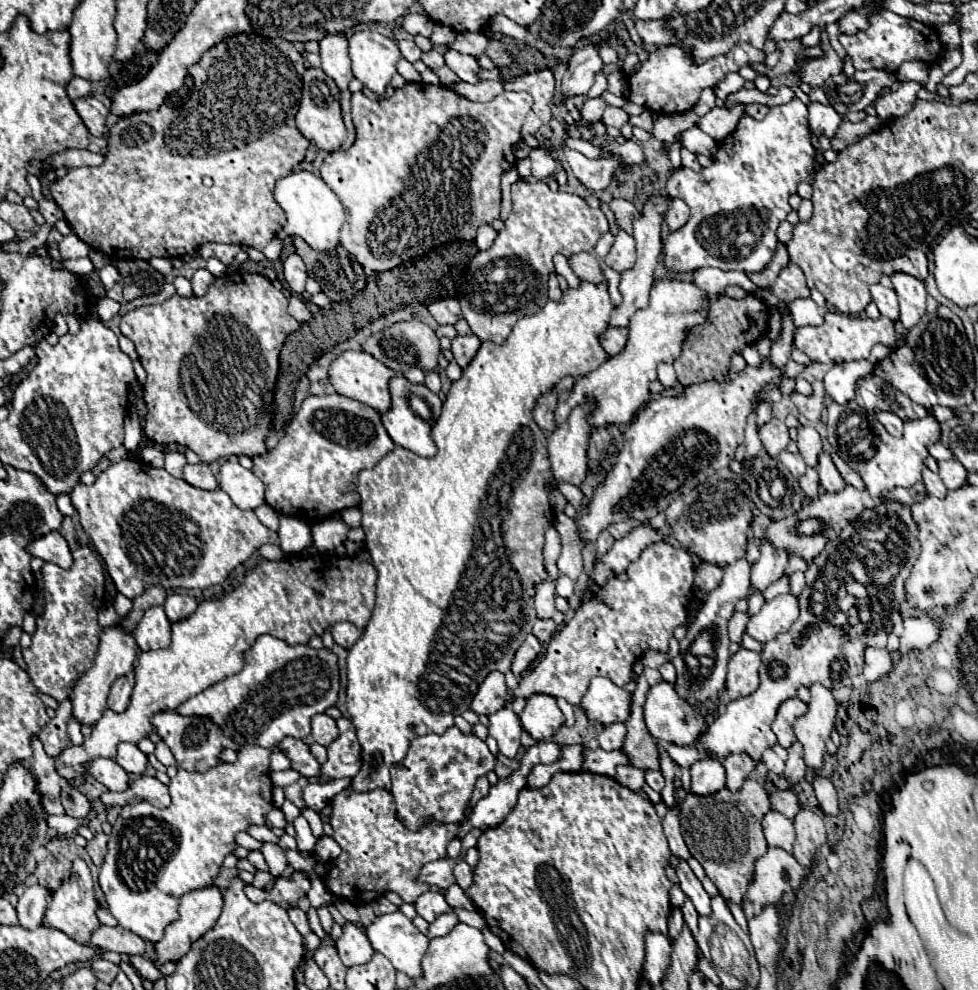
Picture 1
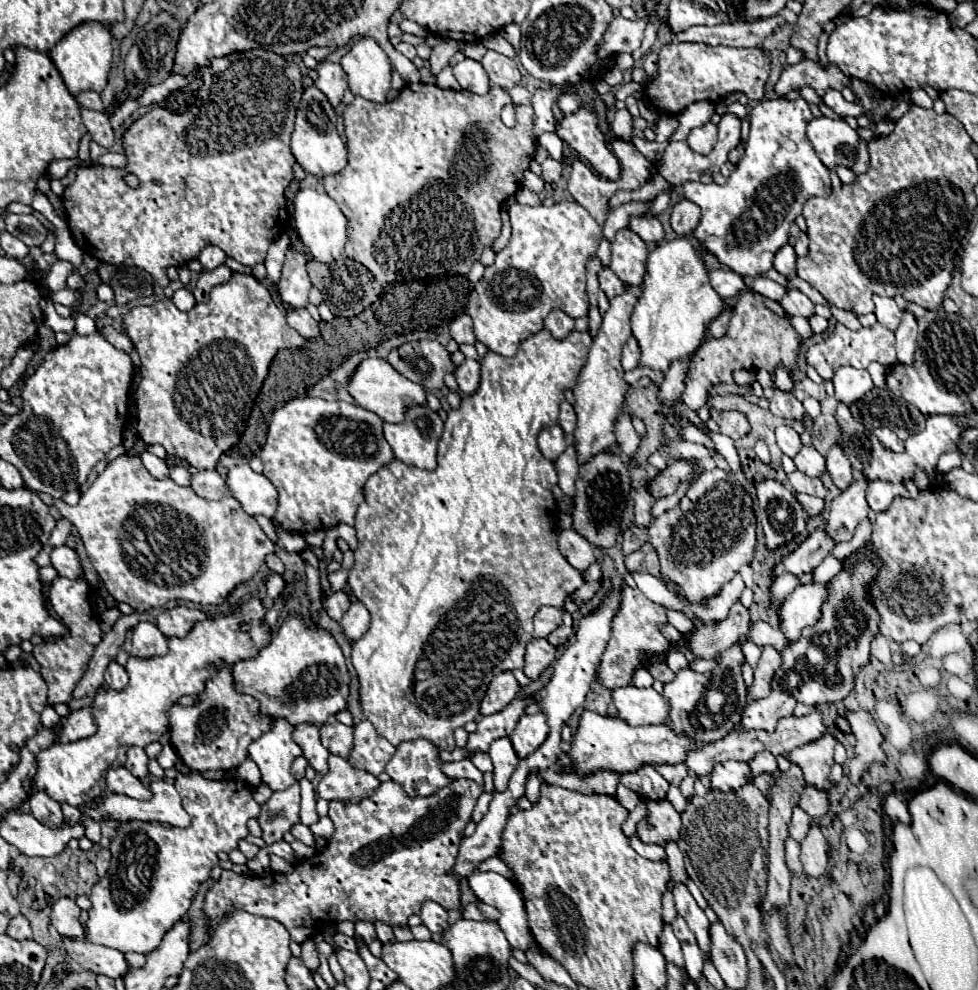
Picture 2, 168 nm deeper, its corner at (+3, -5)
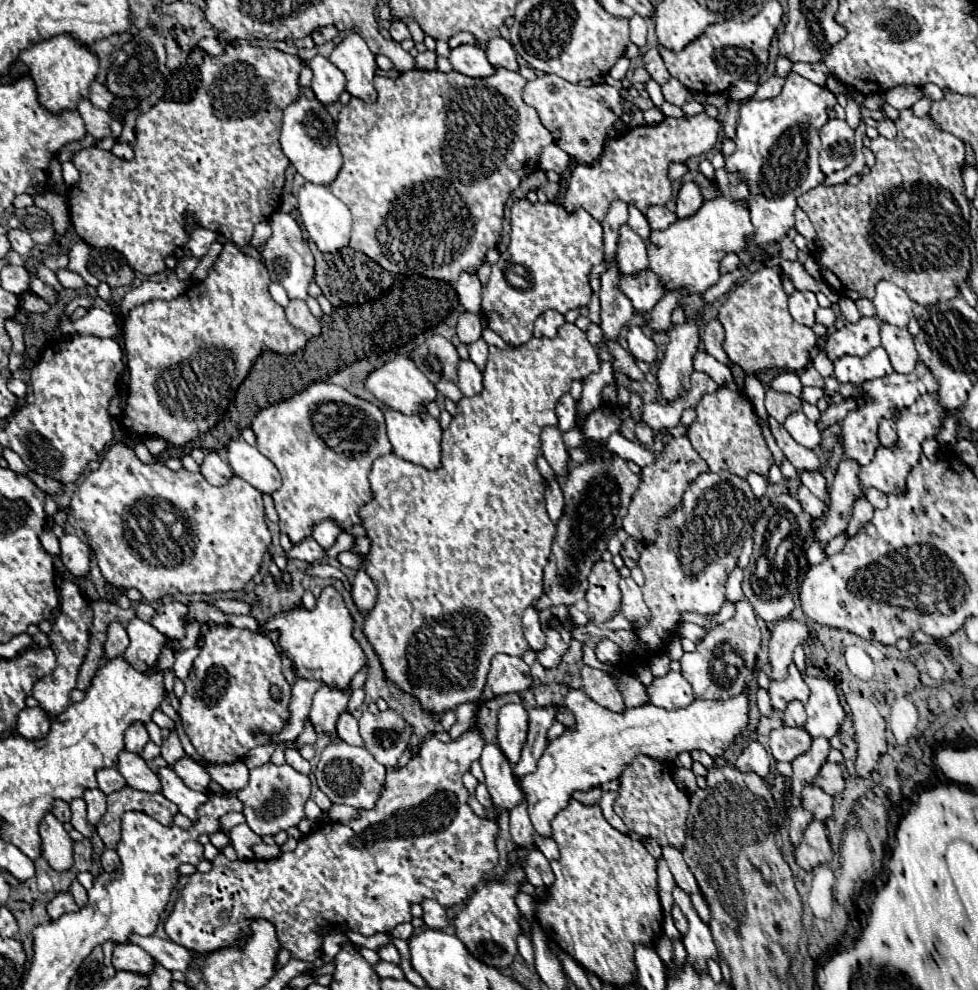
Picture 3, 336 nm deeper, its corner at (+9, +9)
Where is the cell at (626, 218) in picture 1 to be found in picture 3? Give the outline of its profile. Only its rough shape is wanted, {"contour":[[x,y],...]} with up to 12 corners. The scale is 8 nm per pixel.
{"contour":[[651,207],[651,229],[667,229],[677,215],[667,207]]}

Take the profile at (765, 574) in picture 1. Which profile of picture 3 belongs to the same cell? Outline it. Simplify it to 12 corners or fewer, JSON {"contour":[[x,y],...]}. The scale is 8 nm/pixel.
{"contour":[[839,463],[825,523],[815,541],[827,545],[849,525],[853,503],[865,497],[859,463]]}

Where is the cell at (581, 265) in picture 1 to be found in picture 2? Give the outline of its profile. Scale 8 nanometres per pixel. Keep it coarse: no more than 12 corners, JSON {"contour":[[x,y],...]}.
{"contour":[[601,267],[599,289],[609,299],[623,293],[623,283],[609,267]]}

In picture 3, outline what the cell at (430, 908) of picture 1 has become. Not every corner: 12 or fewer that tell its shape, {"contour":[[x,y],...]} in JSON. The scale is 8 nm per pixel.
{"contour":[[425,899],[423,921],[429,929],[449,925],[447,911],[435,901]]}

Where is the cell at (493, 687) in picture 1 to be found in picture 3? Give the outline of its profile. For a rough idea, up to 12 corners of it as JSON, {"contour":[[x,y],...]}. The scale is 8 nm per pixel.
{"contour":[[495,655],[487,685],[495,695],[533,685],[521,657]]}

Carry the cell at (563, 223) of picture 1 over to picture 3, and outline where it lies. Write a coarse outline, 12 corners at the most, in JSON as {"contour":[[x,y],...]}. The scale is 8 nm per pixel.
{"contour":[[517,201],[481,315],[523,345],[547,309],[591,301],[603,229]]}

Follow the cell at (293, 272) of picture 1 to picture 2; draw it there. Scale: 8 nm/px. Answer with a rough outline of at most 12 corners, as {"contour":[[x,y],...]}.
{"contour":[[289,249],[281,299],[295,309],[307,305],[311,289],[305,255]]}

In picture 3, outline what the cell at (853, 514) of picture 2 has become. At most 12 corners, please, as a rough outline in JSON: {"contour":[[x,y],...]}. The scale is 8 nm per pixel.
{"contour":[[925,393],[897,421],[897,445],[861,467],[863,485],[903,493],[921,441],[945,409]]}

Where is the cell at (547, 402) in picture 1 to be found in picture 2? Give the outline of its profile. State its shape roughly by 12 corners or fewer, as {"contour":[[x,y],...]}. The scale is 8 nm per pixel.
{"contour":[[559,425],[539,433],[539,449],[555,461],[567,449]]}

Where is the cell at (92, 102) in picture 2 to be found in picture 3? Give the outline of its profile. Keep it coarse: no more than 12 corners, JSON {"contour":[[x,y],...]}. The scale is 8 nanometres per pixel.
{"contour":[[101,83],[91,85],[89,101],[99,109],[109,109],[113,95]]}

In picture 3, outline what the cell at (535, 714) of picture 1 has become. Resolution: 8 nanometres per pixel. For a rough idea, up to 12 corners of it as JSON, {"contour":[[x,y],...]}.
{"contour":[[505,705],[497,717],[497,745],[511,765],[527,739],[527,711]]}

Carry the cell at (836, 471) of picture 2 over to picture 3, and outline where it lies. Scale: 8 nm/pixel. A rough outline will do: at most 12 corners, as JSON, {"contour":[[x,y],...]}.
{"contour":[[917,361],[909,375],[865,381],[841,425],[845,457],[869,465],[881,419],[897,419],[937,385]]}

